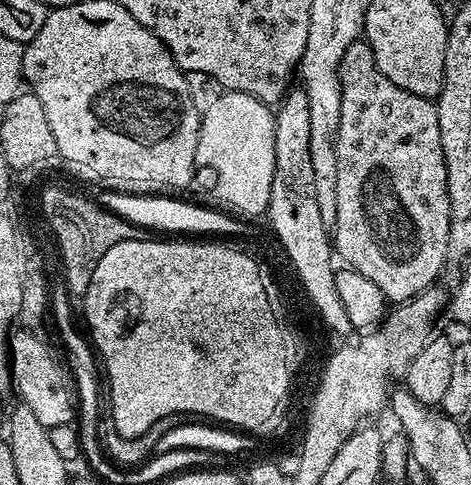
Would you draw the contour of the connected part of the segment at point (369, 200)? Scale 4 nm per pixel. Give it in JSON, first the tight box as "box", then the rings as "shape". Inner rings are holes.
{"box":[333,39,449,303],"shape":[[[358,39],[345,51],[344,59],[340,65],[341,85],[341,113],[340,131],[337,135],[337,221],[333,230],[333,249],[336,254],[344,257],[346,264],[356,269],[365,279],[377,283],[381,287],[383,296],[391,303],[402,303],[424,293],[432,288],[443,269],[443,264],[448,264],[447,248],[449,247],[449,191],[447,190],[447,168],[445,155],[441,147],[441,127],[439,126],[439,110],[436,102],[429,97],[413,95],[385,79],[375,62],[375,56],[366,40]]]}

